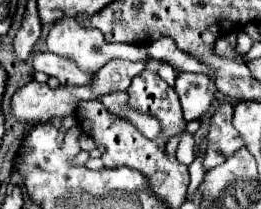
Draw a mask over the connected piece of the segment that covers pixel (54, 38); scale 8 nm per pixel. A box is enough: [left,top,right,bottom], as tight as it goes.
[47,17,147,73]

